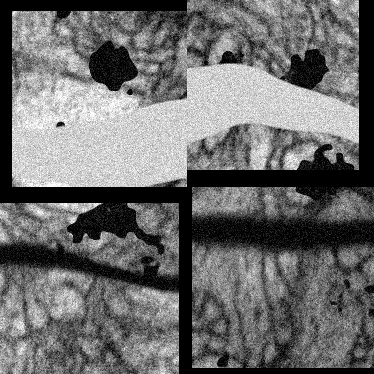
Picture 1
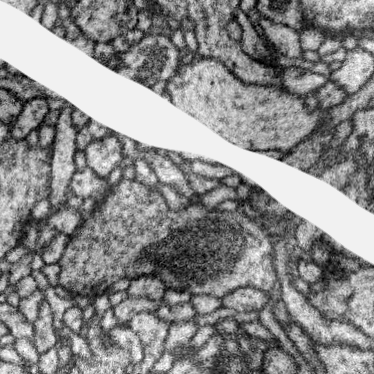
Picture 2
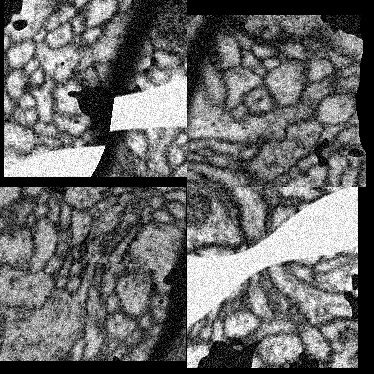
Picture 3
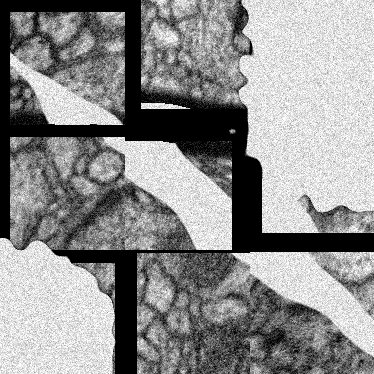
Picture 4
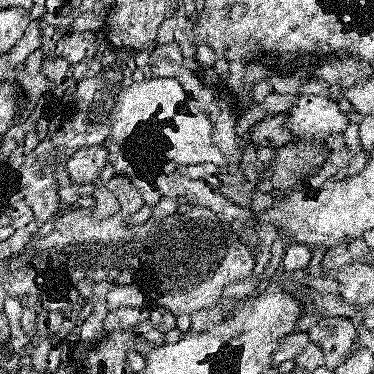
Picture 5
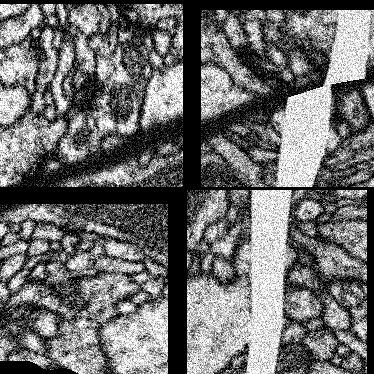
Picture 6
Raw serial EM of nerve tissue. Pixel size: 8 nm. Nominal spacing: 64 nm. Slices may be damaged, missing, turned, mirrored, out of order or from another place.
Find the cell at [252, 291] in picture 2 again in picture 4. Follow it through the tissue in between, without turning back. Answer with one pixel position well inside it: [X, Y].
[213, 313]

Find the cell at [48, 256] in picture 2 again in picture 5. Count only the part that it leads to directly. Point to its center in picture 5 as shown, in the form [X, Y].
[91, 102]

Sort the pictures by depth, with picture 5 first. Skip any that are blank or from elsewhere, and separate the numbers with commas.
5, 6, 3, 2, 1, 4

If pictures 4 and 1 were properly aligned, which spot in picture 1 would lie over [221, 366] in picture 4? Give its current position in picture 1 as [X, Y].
[58, 366]

